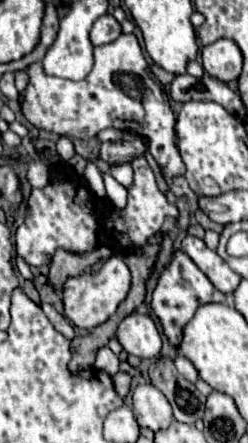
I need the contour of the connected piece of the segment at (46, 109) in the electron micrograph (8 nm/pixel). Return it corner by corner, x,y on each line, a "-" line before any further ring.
120,34
114,42
94,48
94,68
80,82
48,76
40,62
28,66
28,76
30,82
24,90
22,112
38,130
88,140
102,128
116,128
116,118
120,118
130,122
130,128
148,140
148,150
164,176
184,176
186,166
176,148
174,134
176,116
170,108
164,86
150,72
134,34

